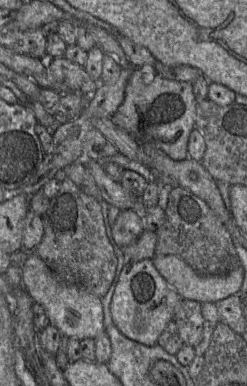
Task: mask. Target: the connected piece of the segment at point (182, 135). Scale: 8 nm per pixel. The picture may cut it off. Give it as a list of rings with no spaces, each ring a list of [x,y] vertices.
[[[141,67],[133,69],[124,100],[112,115],[112,121],[142,145],[152,145],[175,161],[185,160],[188,158],[189,136],[195,129],[197,101],[193,83],[169,80],[158,73],[150,83],[145,83],[145,75]]]

